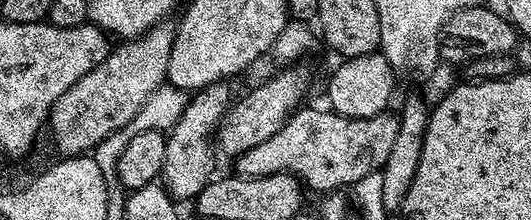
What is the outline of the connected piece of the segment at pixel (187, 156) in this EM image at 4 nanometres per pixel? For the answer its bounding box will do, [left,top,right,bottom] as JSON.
[159,82,234,201]

